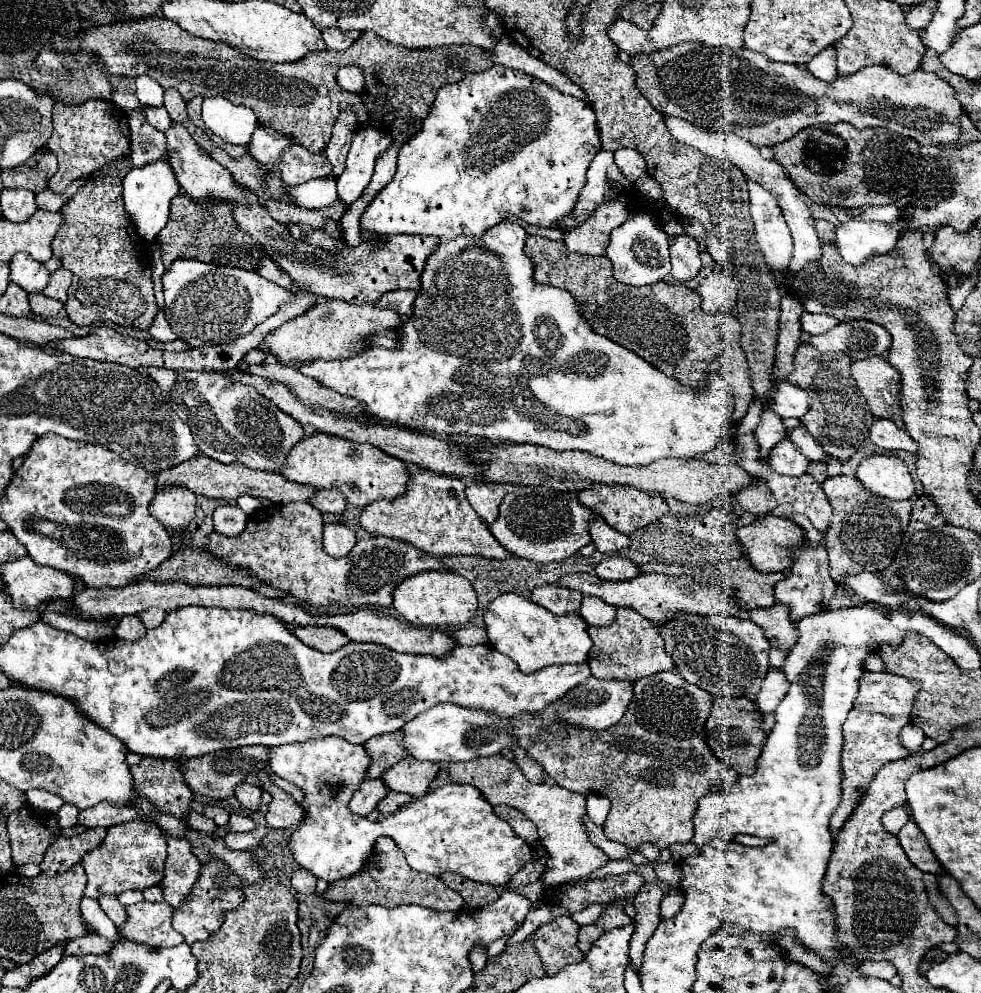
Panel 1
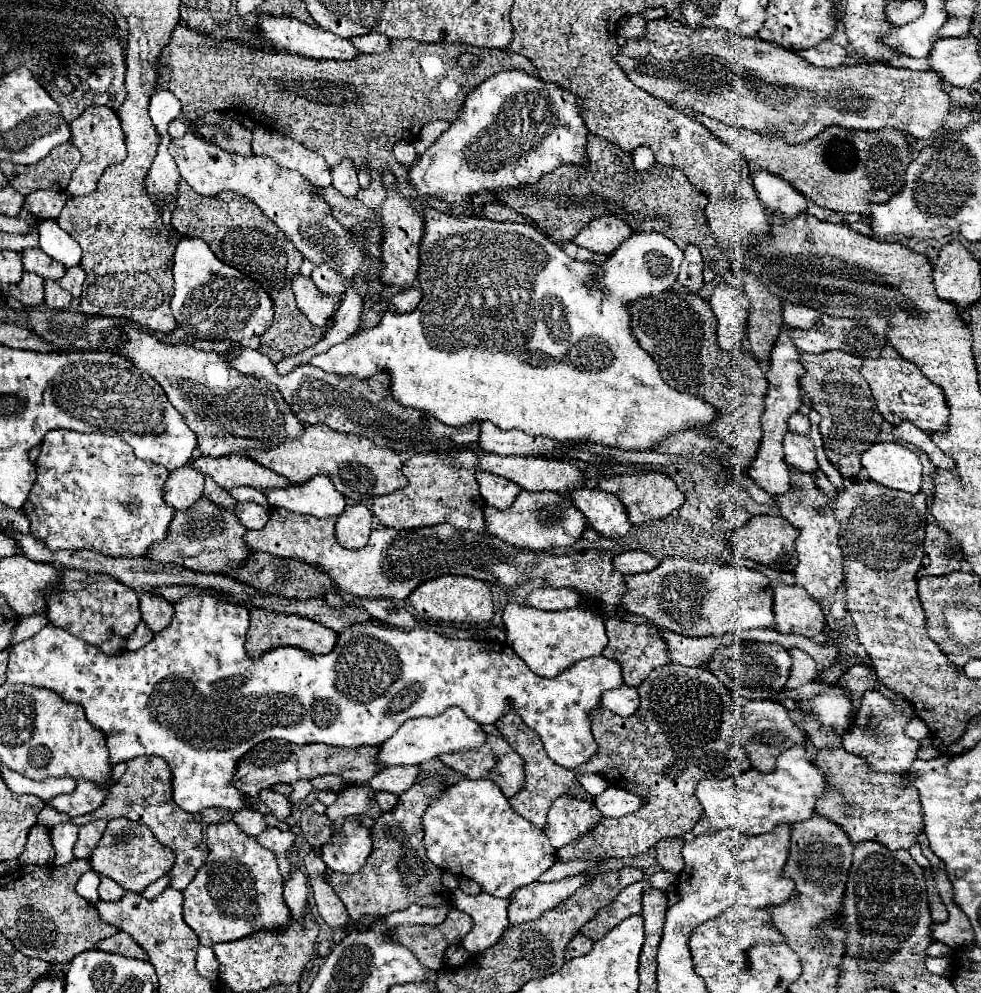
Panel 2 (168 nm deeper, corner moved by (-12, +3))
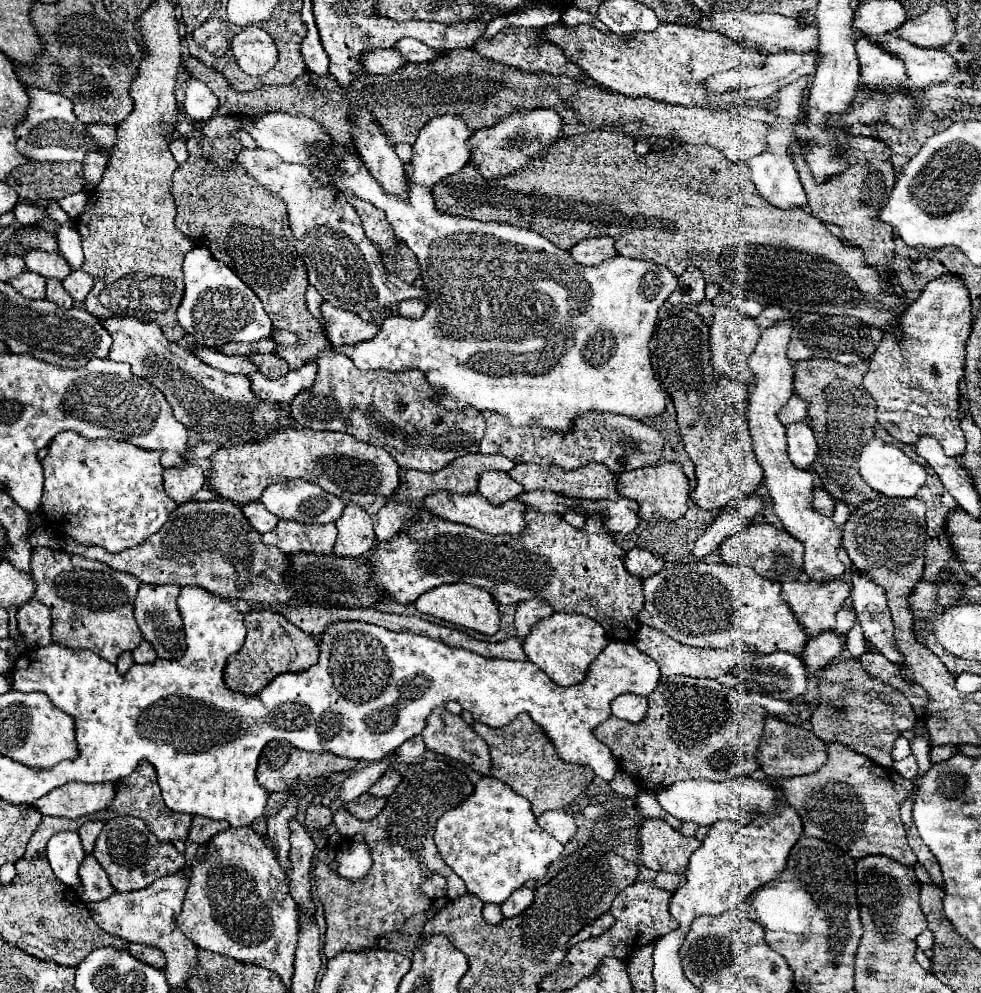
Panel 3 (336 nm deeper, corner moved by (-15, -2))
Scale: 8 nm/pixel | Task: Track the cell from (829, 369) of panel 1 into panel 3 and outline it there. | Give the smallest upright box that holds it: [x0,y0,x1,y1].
[794,358,878,510]

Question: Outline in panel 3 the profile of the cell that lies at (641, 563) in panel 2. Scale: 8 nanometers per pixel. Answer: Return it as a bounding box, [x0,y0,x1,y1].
[624,548,664,578]

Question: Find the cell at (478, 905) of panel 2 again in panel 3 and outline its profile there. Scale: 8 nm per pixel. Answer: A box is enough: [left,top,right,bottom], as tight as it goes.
[482,904,504,924]

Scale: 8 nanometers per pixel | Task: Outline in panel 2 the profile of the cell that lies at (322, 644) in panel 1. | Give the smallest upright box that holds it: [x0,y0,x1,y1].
[247,611,337,655]

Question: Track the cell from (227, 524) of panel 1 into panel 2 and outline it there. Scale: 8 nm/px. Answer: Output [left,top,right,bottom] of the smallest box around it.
[235,503,269,529]

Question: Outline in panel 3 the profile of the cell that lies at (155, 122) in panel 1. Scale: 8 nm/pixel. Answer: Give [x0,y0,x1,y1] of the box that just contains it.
[170,140,188,164]

